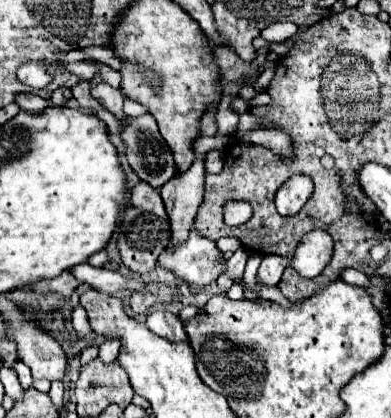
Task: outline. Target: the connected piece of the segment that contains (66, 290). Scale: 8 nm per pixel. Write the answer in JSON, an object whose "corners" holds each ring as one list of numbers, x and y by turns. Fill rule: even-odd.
{"corners":[[65,270,61,276,53,278,53,280,41,280,37,284,33,284,33,290,39,294,47,294,47,292,59,292,63,296,71,296,77,288,81,286,81,282,69,272]]}

